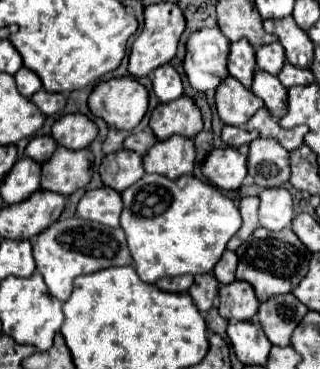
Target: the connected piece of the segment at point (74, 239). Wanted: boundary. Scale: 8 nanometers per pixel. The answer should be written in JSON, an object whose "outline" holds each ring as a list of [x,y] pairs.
{"outline":[[[81,217],[59,219],[51,227],[47,227],[43,233],[39,233],[33,243],[33,257],[35,257],[37,271],[43,275],[51,295],[57,297],[61,303],[69,299],[73,289],[73,279],[77,275],[133,263],[127,249],[125,233],[121,229],[111,229],[101,223],[85,221]]]}

